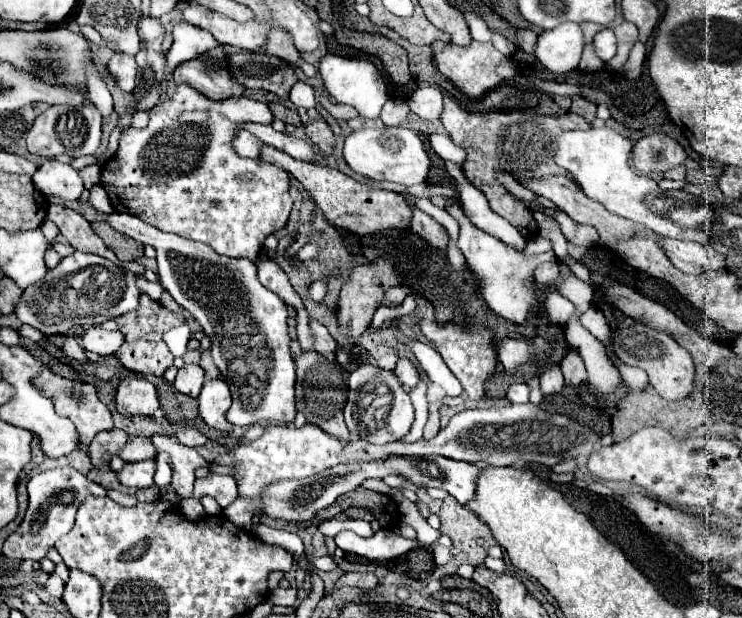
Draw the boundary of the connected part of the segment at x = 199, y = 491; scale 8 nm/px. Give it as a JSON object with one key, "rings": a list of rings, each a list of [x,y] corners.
{"rings":[[[209,473],[205,479],[197,479],[195,487],[193,487],[193,499],[201,499],[205,495],[215,497],[215,501],[225,509],[227,505],[231,505],[239,497],[237,483],[233,477]]]}

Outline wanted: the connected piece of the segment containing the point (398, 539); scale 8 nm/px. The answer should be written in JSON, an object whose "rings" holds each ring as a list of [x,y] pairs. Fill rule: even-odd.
{"rings":[[[341,531],[335,537],[335,543],[345,553],[353,553],[369,561],[389,561],[415,549],[415,539],[405,539],[393,531],[379,531],[369,539],[359,537],[351,531]]]}

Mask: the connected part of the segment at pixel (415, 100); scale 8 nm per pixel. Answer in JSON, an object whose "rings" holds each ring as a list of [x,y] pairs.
{"rings":[[[423,85],[409,97],[409,109],[423,121],[437,121],[443,113],[443,93],[435,85]]]}

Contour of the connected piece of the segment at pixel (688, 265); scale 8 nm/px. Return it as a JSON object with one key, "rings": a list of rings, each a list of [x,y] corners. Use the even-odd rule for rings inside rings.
{"rings":[[[653,235],[653,237],[659,241],[665,255],[671,259],[671,263],[683,273],[701,275],[703,271],[725,267],[725,257],[709,245],[675,241],[675,239],[667,239],[667,237],[661,237],[661,235]]]}

